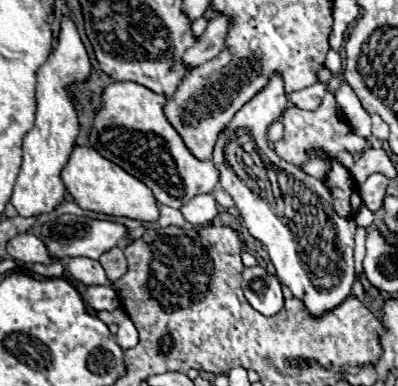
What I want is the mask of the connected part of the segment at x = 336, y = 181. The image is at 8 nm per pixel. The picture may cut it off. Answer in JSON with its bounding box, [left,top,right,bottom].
[316,150,362,220]

